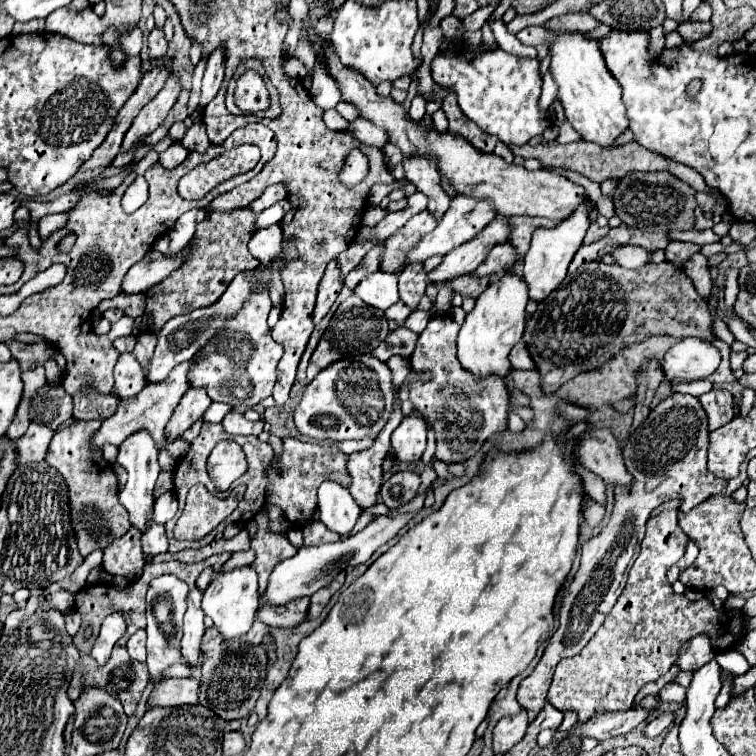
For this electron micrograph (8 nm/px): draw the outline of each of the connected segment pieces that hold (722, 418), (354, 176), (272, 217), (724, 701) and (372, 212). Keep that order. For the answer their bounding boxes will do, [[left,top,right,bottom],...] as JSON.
[[700,390,734,432],[338,148,368,186],[256,200,290,228],[715,672,732,709],[362,206,386,224]]

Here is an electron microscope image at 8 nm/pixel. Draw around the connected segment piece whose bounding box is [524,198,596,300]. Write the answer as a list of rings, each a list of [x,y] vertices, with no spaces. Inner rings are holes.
[[[582,198],[580,206],[566,220],[558,222],[554,228],[536,228],[534,230],[530,250],[524,256],[524,280],[530,286],[530,298],[532,300],[546,298],[546,294],[550,294],[550,290],[558,288],[558,284],[566,278],[568,264],[572,262],[574,254],[582,246],[584,234],[590,226],[590,212],[594,210],[594,206],[596,204],[590,198]]]

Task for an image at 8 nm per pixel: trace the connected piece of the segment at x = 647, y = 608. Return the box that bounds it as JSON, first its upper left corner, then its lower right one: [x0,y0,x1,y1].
[548,510,744,722]

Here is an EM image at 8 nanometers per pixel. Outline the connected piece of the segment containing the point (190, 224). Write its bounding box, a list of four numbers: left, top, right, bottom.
[166,206,208,256]

